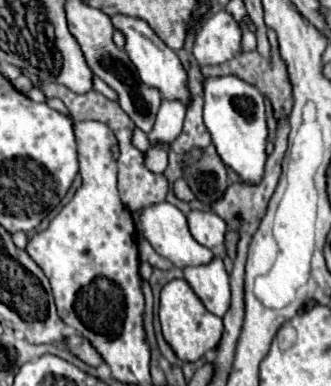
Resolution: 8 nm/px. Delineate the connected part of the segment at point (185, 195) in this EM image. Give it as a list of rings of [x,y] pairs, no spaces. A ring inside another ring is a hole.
[[[180,178],[180,180],[174,182],[174,194],[176,194],[180,200],[184,200],[184,202],[194,200],[194,194],[192,194],[192,190],[188,188],[188,184],[186,184],[184,178]]]

